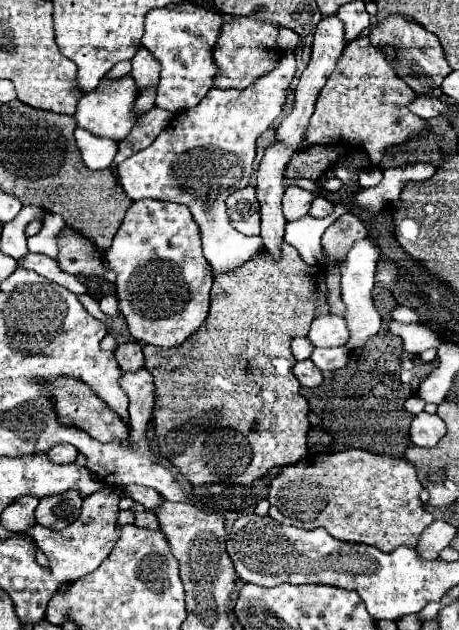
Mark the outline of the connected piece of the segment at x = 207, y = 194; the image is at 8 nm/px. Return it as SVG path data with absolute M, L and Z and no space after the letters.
M287 51L275 65L273 71L261 75L255 83L251 83L247 89L219 89L213 87L199 105L193 109L187 109L179 115L175 115L169 125L159 133L159 137L143 151L133 153L123 163L117 165L117 179L123 191L131 201L141 199L165 199L165 201L177 201L189 207L191 215L195 217L197 225L201 227L203 235L203 255L211 263L213 273L231 271L233 267L245 263L249 255L255 255L263 251L263 243L259 237L247 237L235 231L229 225L227 211L225 211L225 199L233 191L245 187L251 177L253 161L255 161L255 141L273 127L273 121L281 115L285 101L293 89L293 77L297 71L295 53Z

